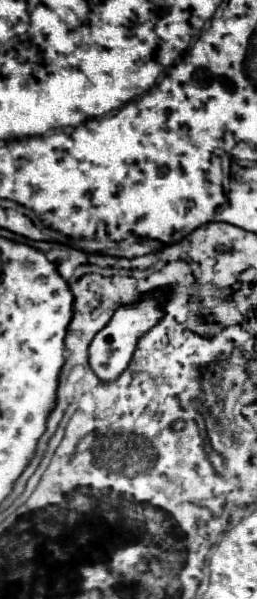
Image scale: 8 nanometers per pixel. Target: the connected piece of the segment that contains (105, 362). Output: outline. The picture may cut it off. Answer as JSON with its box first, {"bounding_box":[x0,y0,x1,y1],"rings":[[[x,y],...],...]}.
{"bounding_box":[90,293,162,383],"rings":[[[150,293],[150,295],[144,295],[142,301],[136,305],[120,307],[110,319],[110,323],[94,337],[94,341],[90,343],[90,367],[100,381],[104,383],[116,381],[120,373],[128,367],[138,339],[162,319],[160,301],[162,301],[162,293]]]}

